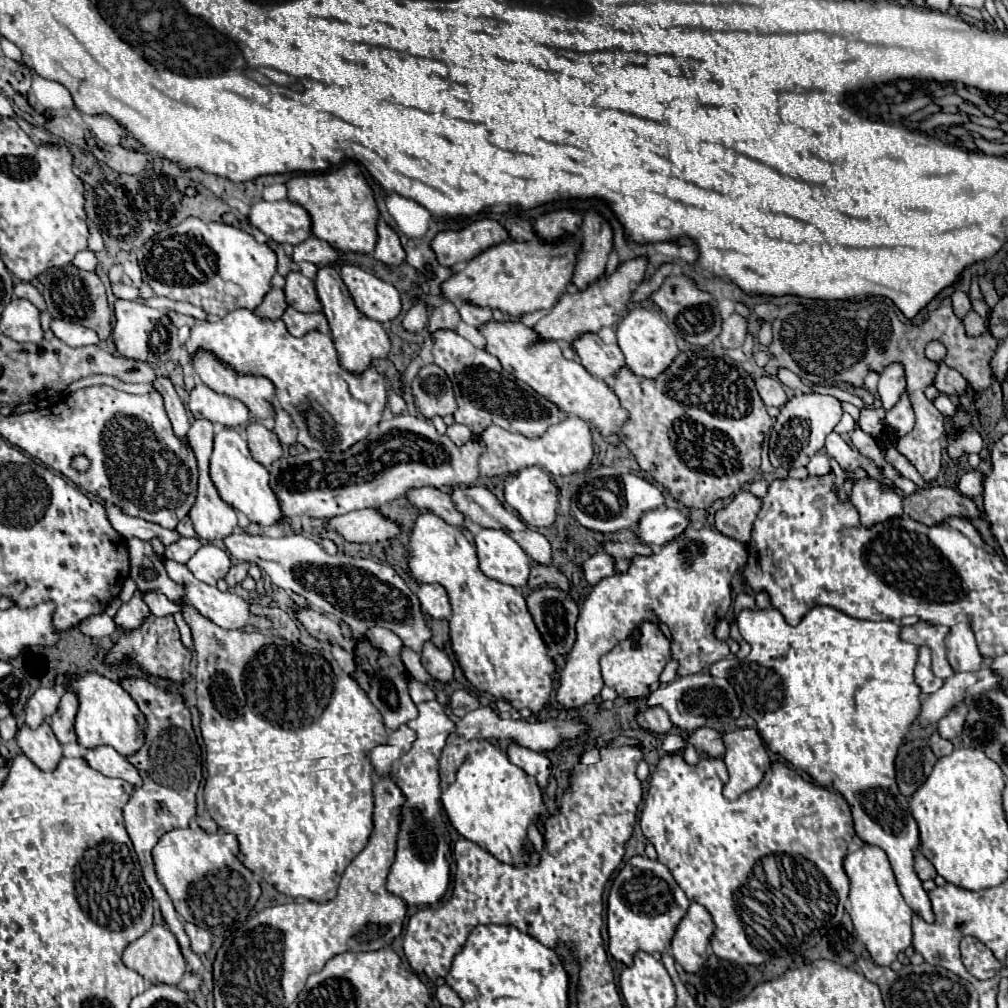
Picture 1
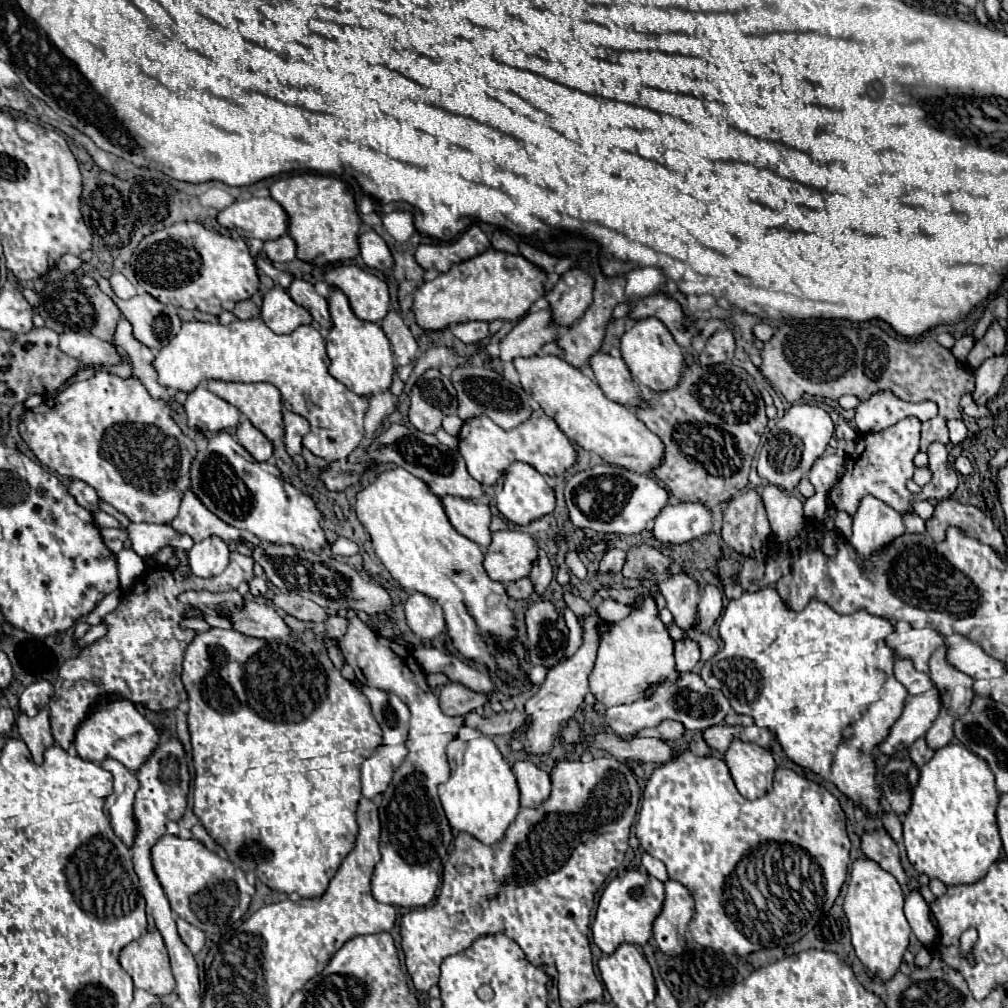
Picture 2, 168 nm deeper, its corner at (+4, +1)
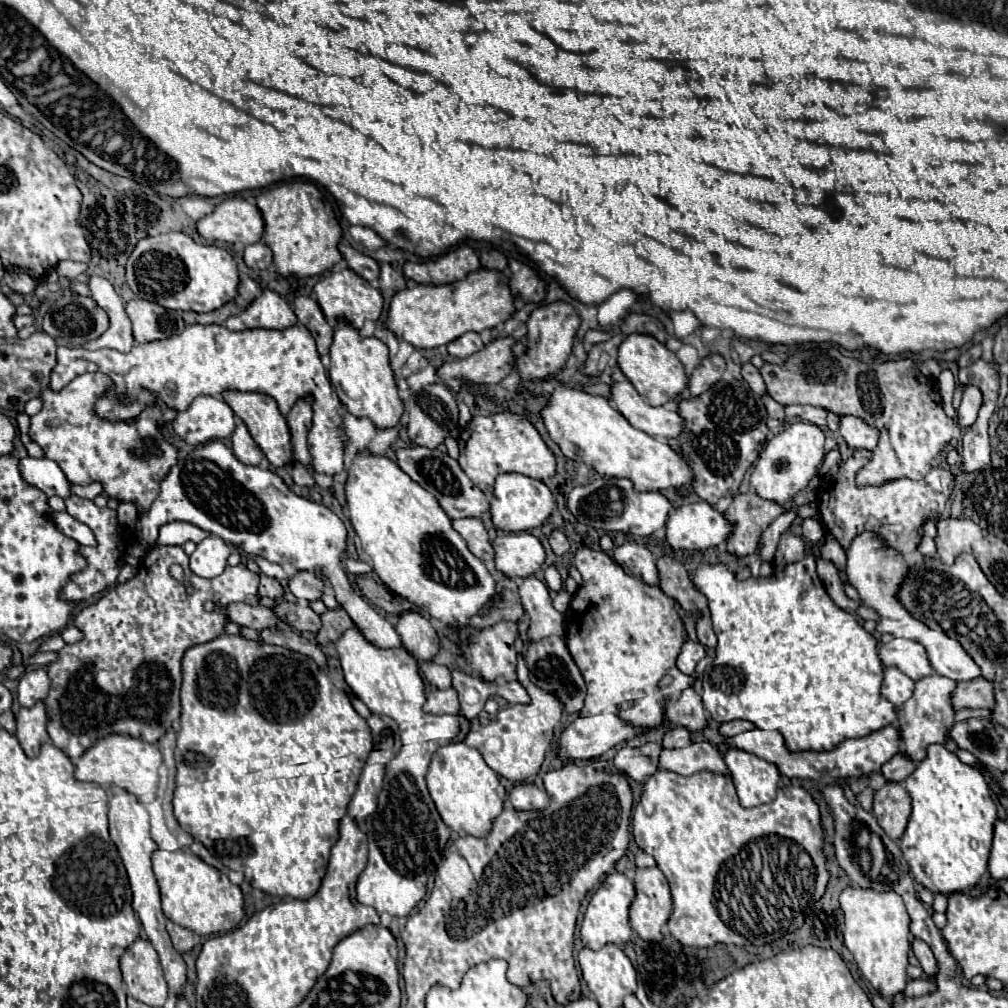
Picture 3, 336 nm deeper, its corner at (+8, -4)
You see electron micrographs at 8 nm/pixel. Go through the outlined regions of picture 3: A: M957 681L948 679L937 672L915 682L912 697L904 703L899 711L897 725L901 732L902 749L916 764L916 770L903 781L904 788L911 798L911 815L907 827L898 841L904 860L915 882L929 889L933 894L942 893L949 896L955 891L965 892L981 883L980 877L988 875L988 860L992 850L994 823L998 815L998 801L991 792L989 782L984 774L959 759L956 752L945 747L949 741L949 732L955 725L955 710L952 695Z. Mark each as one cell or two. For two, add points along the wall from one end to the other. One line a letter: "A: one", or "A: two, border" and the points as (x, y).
A: two, border (944, 744), (933, 743), (926, 749), (926, 756), (917, 762)

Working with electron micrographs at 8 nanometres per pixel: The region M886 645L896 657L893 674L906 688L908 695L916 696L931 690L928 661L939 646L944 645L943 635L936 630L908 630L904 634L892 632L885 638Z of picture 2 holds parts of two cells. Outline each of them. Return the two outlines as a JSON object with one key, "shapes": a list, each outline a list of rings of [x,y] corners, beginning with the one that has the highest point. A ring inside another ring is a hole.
{"shapes":[[[[908,630],[904,634],[892,632],[885,638],[886,645],[894,652],[894,657],[908,659],[919,672],[928,673],[928,661],[939,646],[944,645],[943,635],[936,630]]],[[[896,658],[893,674],[896,680],[906,688],[908,695],[911,696],[923,694],[933,687],[930,675],[916,670],[912,665],[912,661],[908,659]]]]}

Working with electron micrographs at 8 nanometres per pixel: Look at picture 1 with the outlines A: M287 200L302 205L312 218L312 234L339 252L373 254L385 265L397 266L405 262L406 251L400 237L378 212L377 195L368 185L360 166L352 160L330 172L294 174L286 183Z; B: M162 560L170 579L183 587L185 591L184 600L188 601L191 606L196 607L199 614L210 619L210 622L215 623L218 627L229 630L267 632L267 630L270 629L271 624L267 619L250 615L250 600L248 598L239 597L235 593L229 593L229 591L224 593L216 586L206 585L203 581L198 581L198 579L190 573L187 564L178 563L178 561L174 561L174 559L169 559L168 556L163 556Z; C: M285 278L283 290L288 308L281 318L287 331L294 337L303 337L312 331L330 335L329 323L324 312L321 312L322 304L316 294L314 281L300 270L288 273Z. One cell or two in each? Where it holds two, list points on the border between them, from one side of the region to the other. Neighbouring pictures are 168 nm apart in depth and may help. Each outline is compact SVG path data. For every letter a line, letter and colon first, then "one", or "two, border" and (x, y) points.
A: two, border (380, 217), (376, 224), (377, 241), (373, 248), (373, 253)
B: one
C: two, border (288, 306), (302, 312), (320, 312)

